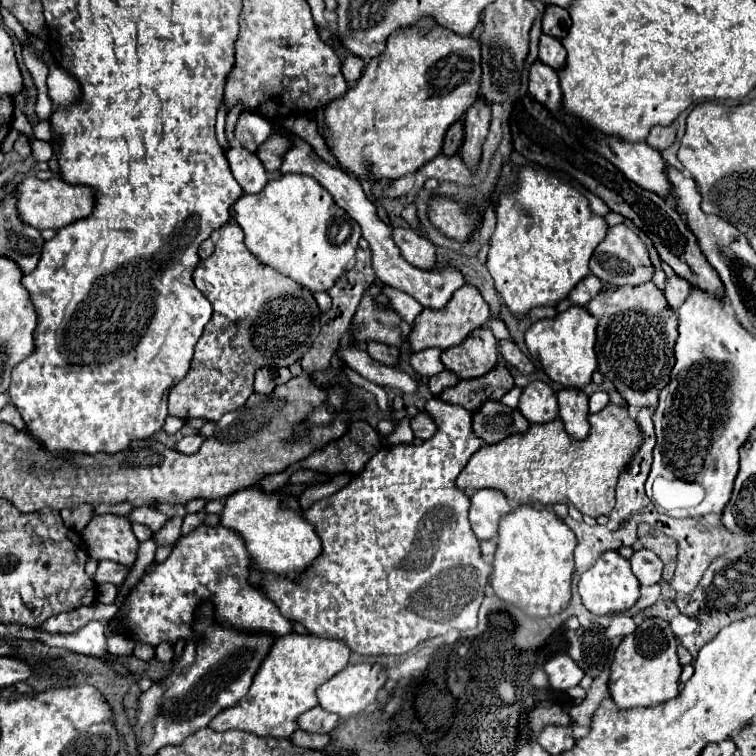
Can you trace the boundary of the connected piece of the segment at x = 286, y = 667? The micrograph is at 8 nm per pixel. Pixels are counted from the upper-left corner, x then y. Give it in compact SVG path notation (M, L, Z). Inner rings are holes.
M288 633L284 637L278 637L274 641L274 645L268 651L268 657L262 661L262 665L258 667L256 675L254 675L254 683L250 687L250 691L246 693L246 697L236 703L236 707L228 707L224 711L220 711L220 715L216 715L212 719L212 723L208 725L214 731L230 731L230 729L240 729L240 731L248 731L260 737L290 737L296 731L296 719L298 715L306 713L308 709L312 709L316 705L316 687L326 683L330 677L334 677L336 673L340 673L350 659L350 647L346 643L334 641L334 639L320 639L316 635L298 635L298 633Z

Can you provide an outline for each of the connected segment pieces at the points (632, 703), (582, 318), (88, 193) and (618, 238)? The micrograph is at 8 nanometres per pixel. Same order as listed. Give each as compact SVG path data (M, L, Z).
M644 621L632 635L624 637L612 661L608 691L618 709L636 709L660 705L678 695L680 663L676 655L676 637L666 623Z
M572 305L570 309L558 313L552 319L540 319L532 323L526 331L526 347L534 361L538 361L544 369L544 373L564 385L564 387L584 387L590 383L592 373L596 371L596 319L578 305Z
M34 175L26 177L18 187L18 213L20 217L32 225L34 229L62 229L78 219L86 219L92 215L96 201L94 201L94 189L88 185L70 185L58 177L52 177L48 181L42 181Z
M616 225L608 229L606 239L596 247L590 259L590 273L608 285L642 285L652 279L652 263L640 237L626 225Z

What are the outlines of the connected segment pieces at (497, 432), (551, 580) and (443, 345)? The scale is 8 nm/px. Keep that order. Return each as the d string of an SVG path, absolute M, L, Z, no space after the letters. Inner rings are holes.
M488 399L472 417L472 431L486 445L494 445L514 433L524 433L530 423L518 409L510 409L500 401Z
M522 505L500 519L498 549L494 553L494 573L490 585L494 593L524 609L532 617L550 617L570 603L570 583L574 575L574 531L548 509Z
M464 285L452 295L452 299L442 309L424 309L416 317L416 323L412 325L412 331L408 335L410 353L418 353L430 347L438 347L440 351L444 351L452 345L460 345L474 329L482 327L488 317L490 317L490 309L488 303L482 299L480 291L474 285Z

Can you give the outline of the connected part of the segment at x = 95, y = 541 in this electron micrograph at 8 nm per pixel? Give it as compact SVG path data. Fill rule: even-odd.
M96 515L82 531L86 551L96 561L110 559L122 565L134 565L138 539L130 529L130 521L120 515Z

